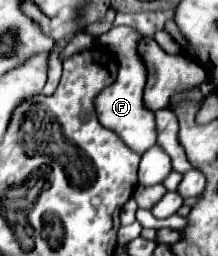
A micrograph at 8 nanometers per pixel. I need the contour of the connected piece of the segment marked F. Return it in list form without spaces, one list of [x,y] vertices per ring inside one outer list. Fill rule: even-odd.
[[[127,25],[111,27],[107,33],[103,33],[99,37],[101,47],[115,53],[115,57],[119,61],[119,73],[117,73],[117,81],[113,85],[109,85],[103,93],[99,93],[99,97],[95,101],[101,125],[115,129],[117,135],[129,147],[133,147],[139,155],[143,155],[143,151],[147,151],[157,141],[155,113],[151,109],[147,109],[147,105],[143,101],[143,91],[145,91],[145,85],[147,85],[147,65],[145,65],[139,49],[137,49],[143,39],[147,39],[147,37],[141,35],[137,29],[127,27]]]

